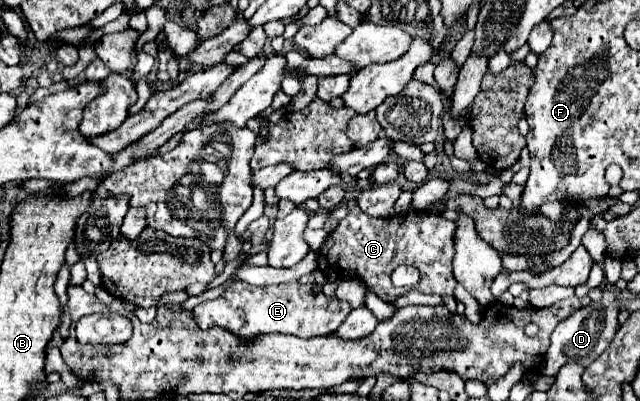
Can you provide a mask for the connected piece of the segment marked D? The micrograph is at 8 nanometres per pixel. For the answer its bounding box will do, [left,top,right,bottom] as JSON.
[541,291,619,375]

